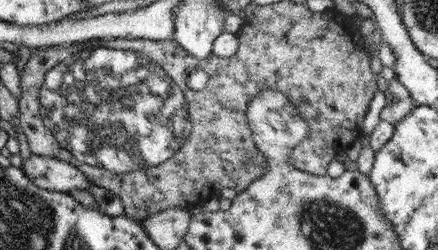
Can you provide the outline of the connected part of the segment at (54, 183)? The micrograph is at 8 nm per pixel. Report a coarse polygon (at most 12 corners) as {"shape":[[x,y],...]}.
{"shape":[[30,154],[19,170],[49,191],[88,193],[66,161]]}

